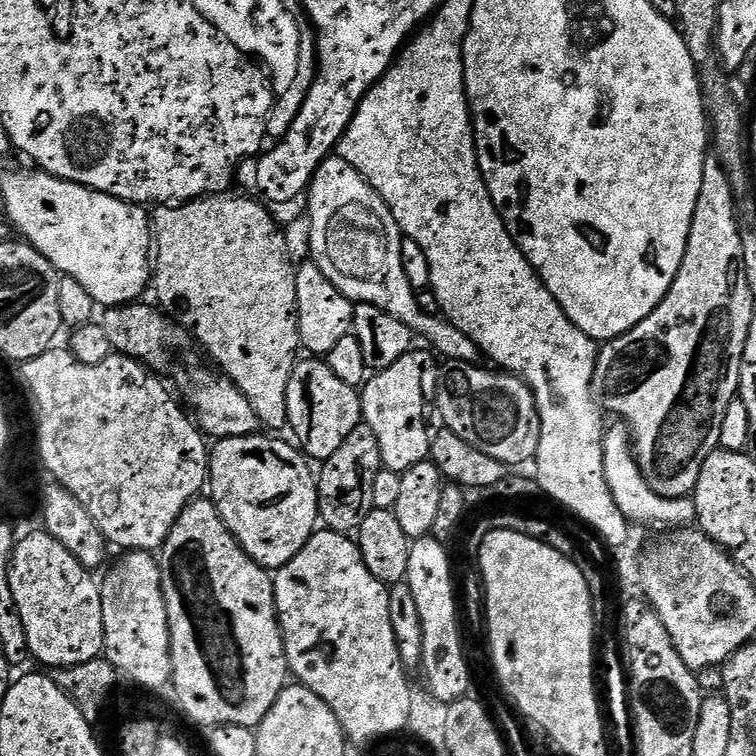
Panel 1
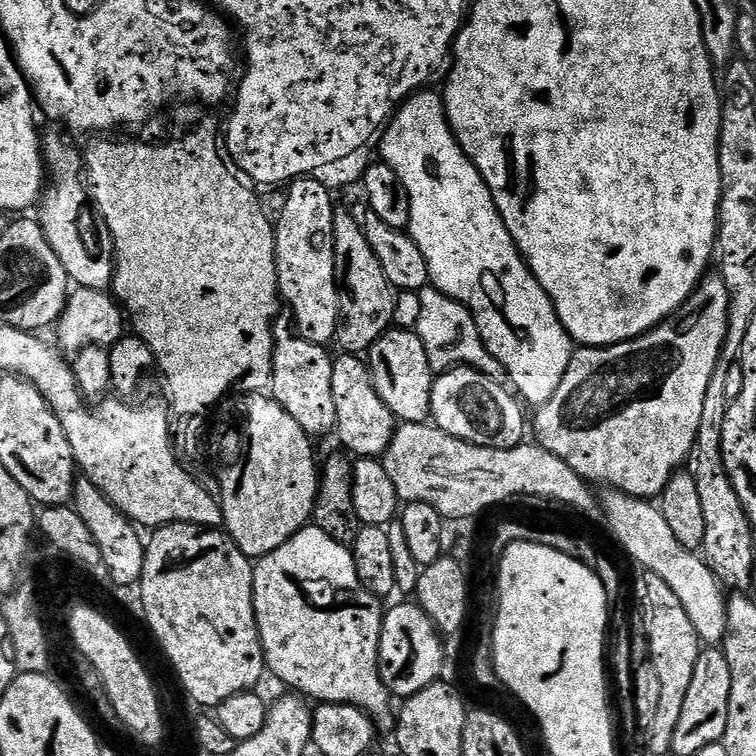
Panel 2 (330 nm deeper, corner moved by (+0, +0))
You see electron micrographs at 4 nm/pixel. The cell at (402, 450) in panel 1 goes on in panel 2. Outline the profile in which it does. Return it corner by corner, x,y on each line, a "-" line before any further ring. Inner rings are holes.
340,354
332,361
334,370
334,410
336,411
336,431
335,439
340,439
340,444
345,453
351,454
356,458
380,458
384,451
390,446
394,438
398,421
394,414
390,414
390,406
378,398
378,390
374,390
372,372
367,363
356,354

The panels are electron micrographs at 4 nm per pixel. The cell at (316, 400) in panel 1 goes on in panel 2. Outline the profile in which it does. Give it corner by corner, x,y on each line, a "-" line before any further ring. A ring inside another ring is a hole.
281,314
276,317
276,326
272,329
274,334
274,362
272,363
272,382
270,395
276,400
308,437
317,438
335,433
336,411
334,410
334,370
332,369
333,357
328,356
329,349
322,344
315,344
300,336
296,329
296,317
291,314

